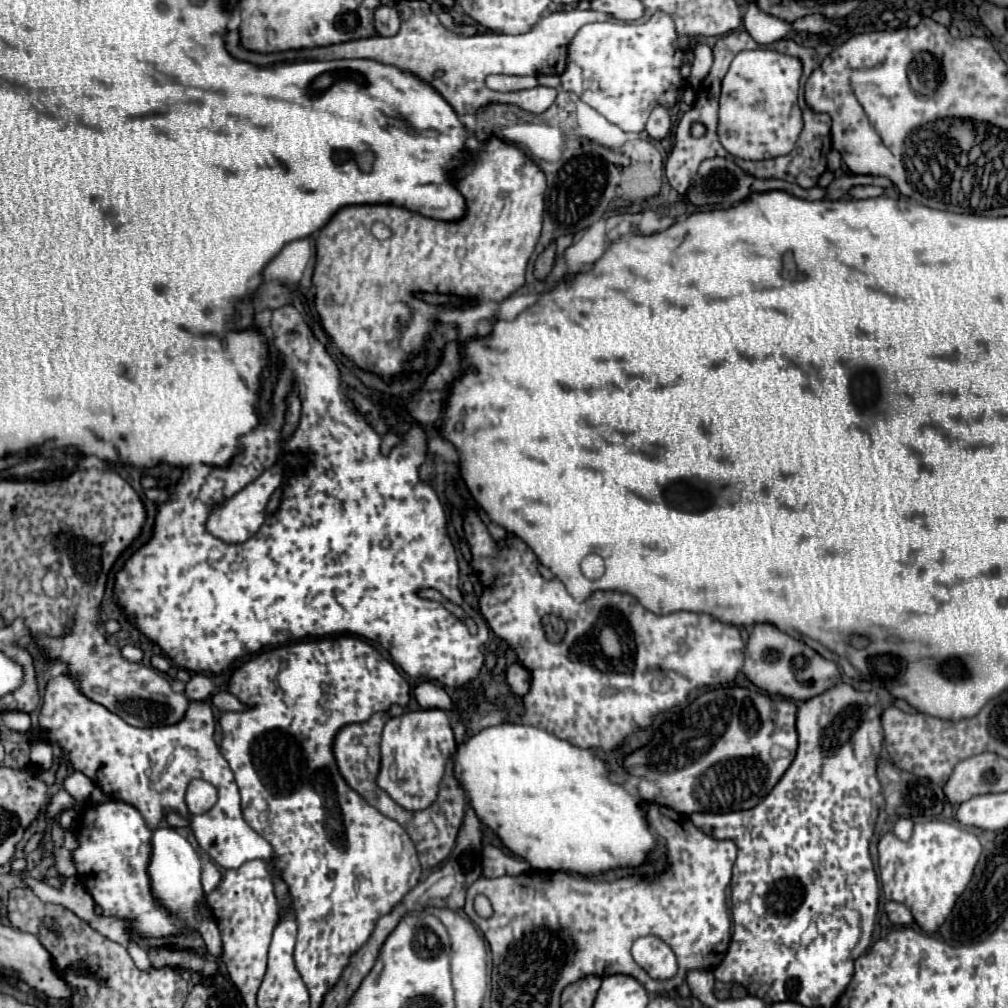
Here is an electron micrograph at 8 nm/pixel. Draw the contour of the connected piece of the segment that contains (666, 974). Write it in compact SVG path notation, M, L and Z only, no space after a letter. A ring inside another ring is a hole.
M654 935L636 939L632 945L632 957L652 979L658 981L672 979L678 971L678 959L674 951Z

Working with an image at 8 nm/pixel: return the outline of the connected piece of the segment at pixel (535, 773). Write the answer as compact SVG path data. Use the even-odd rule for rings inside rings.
M518 723L486 727L460 743L454 753L454 777L468 795L478 819L500 837L504 847L530 863L532 869L542 871L598 875L614 867L640 865L648 849L654 847L654 837L644 817L644 803L622 785L610 783L604 769L606 765L590 749L580 749L544 729Z

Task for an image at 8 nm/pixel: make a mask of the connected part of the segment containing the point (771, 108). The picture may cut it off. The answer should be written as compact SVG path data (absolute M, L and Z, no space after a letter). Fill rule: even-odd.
M772 49L742 51L722 81L718 109L718 139L722 147L740 159L760 161L788 155L804 127L798 107L802 61Z

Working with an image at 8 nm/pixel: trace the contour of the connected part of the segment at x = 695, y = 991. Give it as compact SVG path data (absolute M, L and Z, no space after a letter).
M690 971L686 977L686 983L692 991L692 995L696 999L700 999L702 1003L710 1005L712 999L712 989L714 989L714 975L712 971Z

